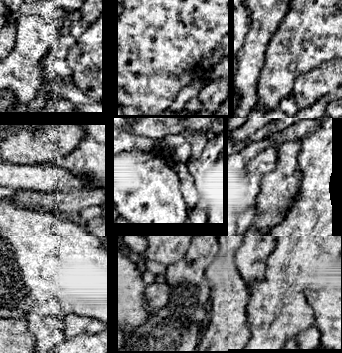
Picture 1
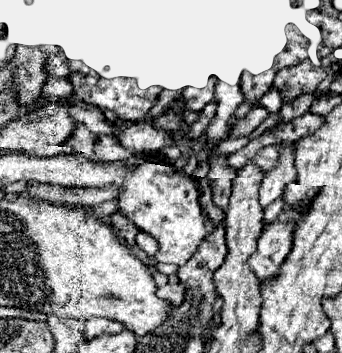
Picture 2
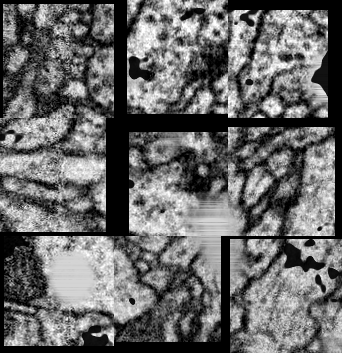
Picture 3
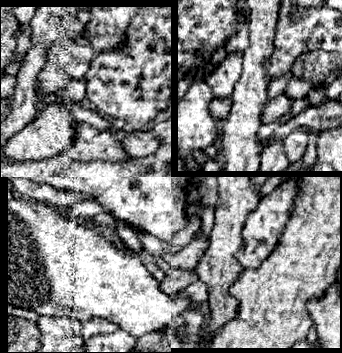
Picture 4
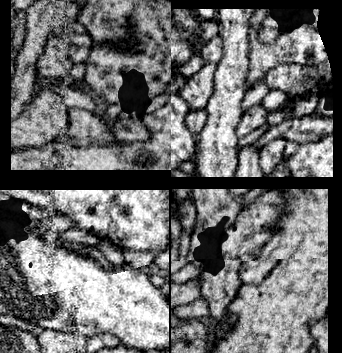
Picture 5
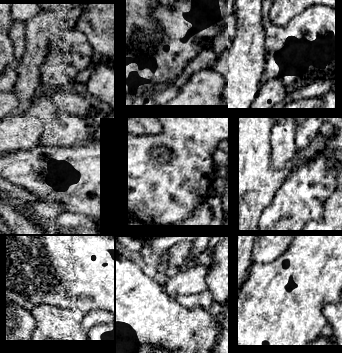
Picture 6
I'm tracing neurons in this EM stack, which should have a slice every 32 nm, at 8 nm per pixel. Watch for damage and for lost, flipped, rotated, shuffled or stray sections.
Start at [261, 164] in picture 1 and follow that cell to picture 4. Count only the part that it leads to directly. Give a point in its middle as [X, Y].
[296, 142]

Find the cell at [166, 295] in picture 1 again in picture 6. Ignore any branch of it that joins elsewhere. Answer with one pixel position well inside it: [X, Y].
[195, 281]

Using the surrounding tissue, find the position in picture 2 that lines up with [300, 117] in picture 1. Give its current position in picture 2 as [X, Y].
[282, 117]

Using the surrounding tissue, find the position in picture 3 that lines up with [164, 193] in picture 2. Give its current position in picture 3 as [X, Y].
[166, 207]

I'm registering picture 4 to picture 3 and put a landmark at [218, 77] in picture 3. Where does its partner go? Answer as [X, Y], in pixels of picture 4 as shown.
[211, 75]

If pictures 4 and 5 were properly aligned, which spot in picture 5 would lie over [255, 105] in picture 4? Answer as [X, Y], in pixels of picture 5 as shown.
[227, 121]

